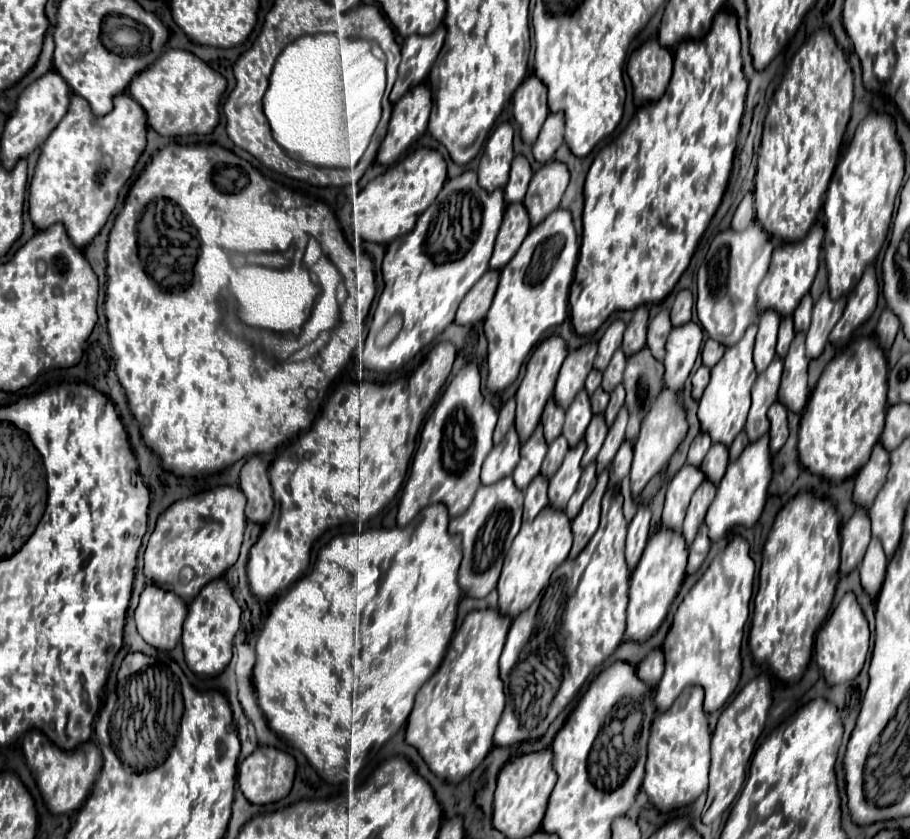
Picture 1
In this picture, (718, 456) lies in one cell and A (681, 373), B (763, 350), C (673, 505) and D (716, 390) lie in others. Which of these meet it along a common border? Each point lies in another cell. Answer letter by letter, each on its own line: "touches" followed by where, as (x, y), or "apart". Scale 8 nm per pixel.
A: apart
B: apart
C: touches (702, 472)
D: touches (720, 442)

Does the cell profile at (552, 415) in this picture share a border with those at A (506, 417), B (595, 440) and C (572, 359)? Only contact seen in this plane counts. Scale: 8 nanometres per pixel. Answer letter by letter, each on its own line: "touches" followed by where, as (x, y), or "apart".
A: apart
B: apart
C: touches (558, 403)

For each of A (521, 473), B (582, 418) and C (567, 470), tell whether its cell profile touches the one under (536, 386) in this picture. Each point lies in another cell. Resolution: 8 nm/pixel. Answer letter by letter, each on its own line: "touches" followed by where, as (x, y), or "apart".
A: touches (531, 434)
B: apart
C: apart

